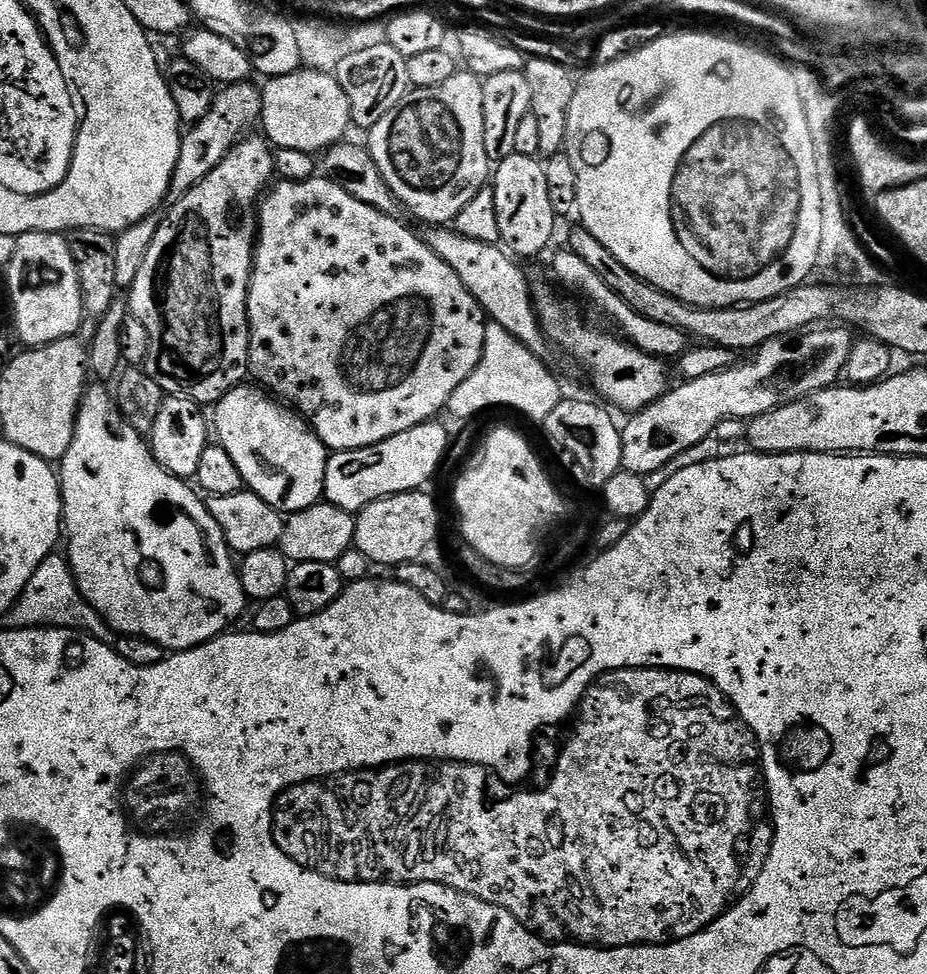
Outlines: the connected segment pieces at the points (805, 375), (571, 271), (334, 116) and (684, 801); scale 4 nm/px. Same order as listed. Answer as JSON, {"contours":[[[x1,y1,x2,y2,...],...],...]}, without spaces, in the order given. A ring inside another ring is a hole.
{"contours":[[[820,326,815,330,805,330,791,336,779,336,762,347,755,349,747,358,741,359,735,366,718,374,706,374,706,378,684,380,680,385,664,393,660,399,641,408,631,417,627,425,623,425,622,438,622,468,639,476,650,474,659,467,665,466,672,458,689,450,703,439,711,437,720,420,740,419,745,422,753,416,761,416,783,404,806,398,823,388,833,387,836,379,844,376,844,367,848,355,852,353,854,336,844,326]],[[562,248,552,262,552,270,565,291,574,292,573,295,586,298,598,311,618,324,617,329,621,335,636,348,663,360,677,359,687,351,690,342,684,332,670,326,659,325,658,322,652,322,650,319,634,313,634,310,630,309,630,306,623,302,622,298,614,293,614,290,606,286,606,282,602,281,602,278,582,258,578,257,578,254]],[[299,70,286,74,284,77,274,77,263,85,260,94,259,123,264,123,263,135,276,148,286,150,302,150,313,154,323,153,334,144,339,144,345,139,344,136,352,124,350,114,350,102,346,102,346,94,342,94,342,86,338,86,333,73,324,73,311,70]],[[660,664,653,668,622,668,614,672,606,672,592,687,584,693,579,705,574,710,564,712,560,720,548,720,548,724,540,724,540,728,532,728,528,744,528,768,524,768,524,776,520,780,508,780,500,768,492,768,492,764,480,764,480,760,464,760,453,756,404,756,401,760,380,760,380,764,363,764,360,768,336,768,336,772,324,772,321,776,304,776,304,780,293,784,284,784,282,790,274,793,272,804,268,804,268,840,272,840,272,848,288,860,288,864,296,864,300,872,309,872,320,876,320,880,328,880,331,884,344,884,344,888,397,888,402,885,441,884,459,892,470,893,479,900,486,900,514,914,517,920,524,922,525,928,543,940,552,942,554,948,580,948,580,952,644,952,644,948,676,948,680,944,688,944,695,936,704,936,708,928,716,928,725,912,733,907,752,889,758,874,766,866,772,847,774,825,770,815,770,804,766,799,766,782,768,780,768,760,764,760,764,740,760,740,760,732,752,728,752,720,740,712,740,704,724,688,720,688,720,680,716,676,708,676,708,672,699,672,697,668,684,668,681,664],[564,928,572,940,564,940]]]}

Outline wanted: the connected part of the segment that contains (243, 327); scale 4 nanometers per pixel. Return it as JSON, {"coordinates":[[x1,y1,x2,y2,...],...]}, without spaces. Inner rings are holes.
{"coordinates":[[264,138,260,140,241,139,231,150,202,178,202,182,195,184,185,196,179,197,176,204,168,212,168,217,160,220,158,230,154,234,154,242,150,242,150,250,146,250,146,258,142,258,142,266,134,278,131,289,128,292,129,309,131,315,136,316,146,326,146,334,150,334,150,350,146,361,146,371,152,376,154,382,168,396,185,396,195,404,201,406,215,405,231,388,241,387,249,375,248,370,248,342,250,333,248,330,248,284,252,280,252,259,256,256,256,238,258,235,258,209,262,197,269,191,274,180,276,161,273,149,269,141]]}

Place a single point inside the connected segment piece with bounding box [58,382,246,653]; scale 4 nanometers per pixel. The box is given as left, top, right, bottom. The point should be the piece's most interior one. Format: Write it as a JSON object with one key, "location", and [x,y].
{"location":[145,551]}

